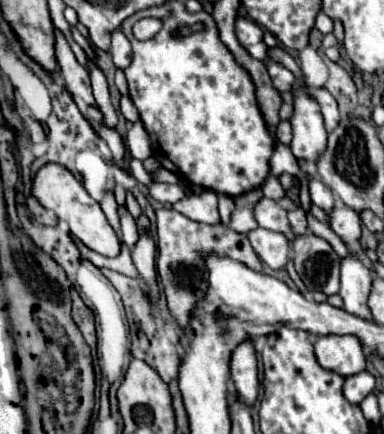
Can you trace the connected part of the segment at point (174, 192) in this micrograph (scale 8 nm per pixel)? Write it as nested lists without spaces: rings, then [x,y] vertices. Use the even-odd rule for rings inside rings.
[[[153,181],[149,185],[149,193],[155,201],[159,201],[163,205],[173,205],[185,197],[185,193],[179,185],[167,185],[167,183],[157,183],[157,181]]]

